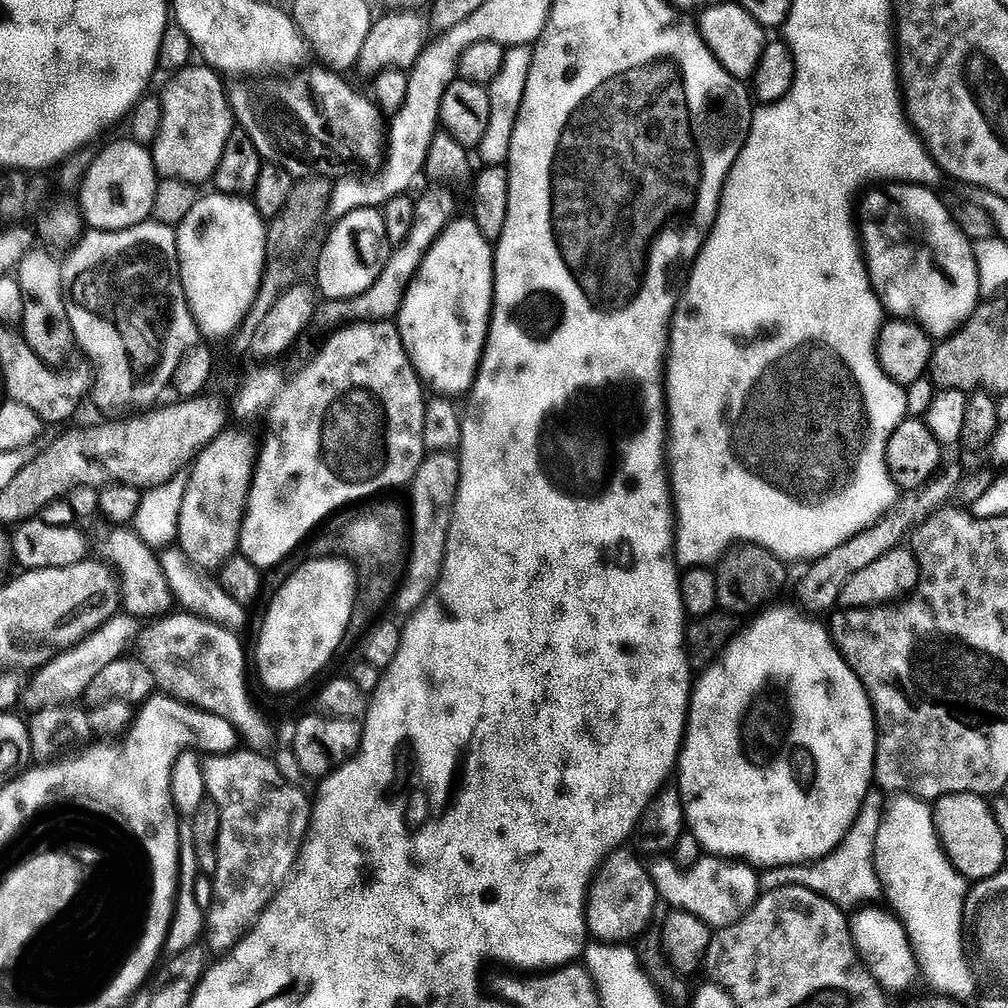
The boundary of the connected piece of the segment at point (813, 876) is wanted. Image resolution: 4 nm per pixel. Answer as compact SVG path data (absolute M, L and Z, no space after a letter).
M873 790L864 800L864 809L856 819L844 841L828 856L806 864L784 864L781 868L769 868L763 873L762 888L764 892L773 892L786 886L802 886L818 894L831 897L832 892L876 892L881 891L880 872L876 868L876 847L886 813L885 793Z

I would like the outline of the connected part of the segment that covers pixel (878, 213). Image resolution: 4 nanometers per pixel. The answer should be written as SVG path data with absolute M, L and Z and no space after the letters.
M888 182L883 185L884 196L880 196L879 187L872 186L859 197L858 200L858 235L860 247L864 253L864 262L868 265L868 277L872 279L872 287L876 295L880 297L885 309L893 317L911 318L927 329L930 336L934 338L947 338L957 332L962 325L976 313L977 304L981 303L982 293L980 290L980 275L976 265L976 250L973 241L968 241L968 236L956 225L952 212L935 196L931 187L922 184L901 184L899 182Z

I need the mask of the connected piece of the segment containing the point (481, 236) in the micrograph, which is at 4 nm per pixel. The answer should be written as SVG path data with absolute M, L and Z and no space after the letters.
M457 218L444 229L439 238L434 242L432 249L426 254L418 274L412 280L408 293L404 296L404 304L400 307L398 313L398 327L404 336L404 344L408 347L408 355L412 357L412 362L416 366L416 371L429 385L432 384L437 389L437 393L445 394L454 398L460 398L460 395L471 393L472 386L476 382L476 375L480 373L480 361L484 358L484 348L488 345L488 327L492 324L492 303L496 297L496 253L494 251L493 241L485 236L483 229L476 224L475 219Z

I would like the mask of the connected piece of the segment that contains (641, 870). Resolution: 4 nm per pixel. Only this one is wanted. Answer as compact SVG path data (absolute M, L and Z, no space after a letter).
M628 850L611 852L600 865L600 871L593 876L592 884L588 887L588 930L597 941L606 944L627 945L635 936L642 935L656 912L656 904L658 905L656 887L652 881L649 865L643 864L634 853L624 851Z

